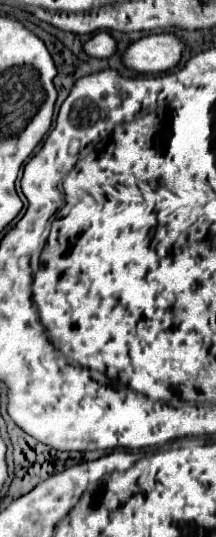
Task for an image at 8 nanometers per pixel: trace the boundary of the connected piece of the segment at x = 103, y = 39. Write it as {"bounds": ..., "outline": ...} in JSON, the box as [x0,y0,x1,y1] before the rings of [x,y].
{"bounds":[84,32,116,58],"outline":[[[96,32],[84,44],[84,50],[94,58],[110,58],[116,52],[116,40],[108,32]]]}

